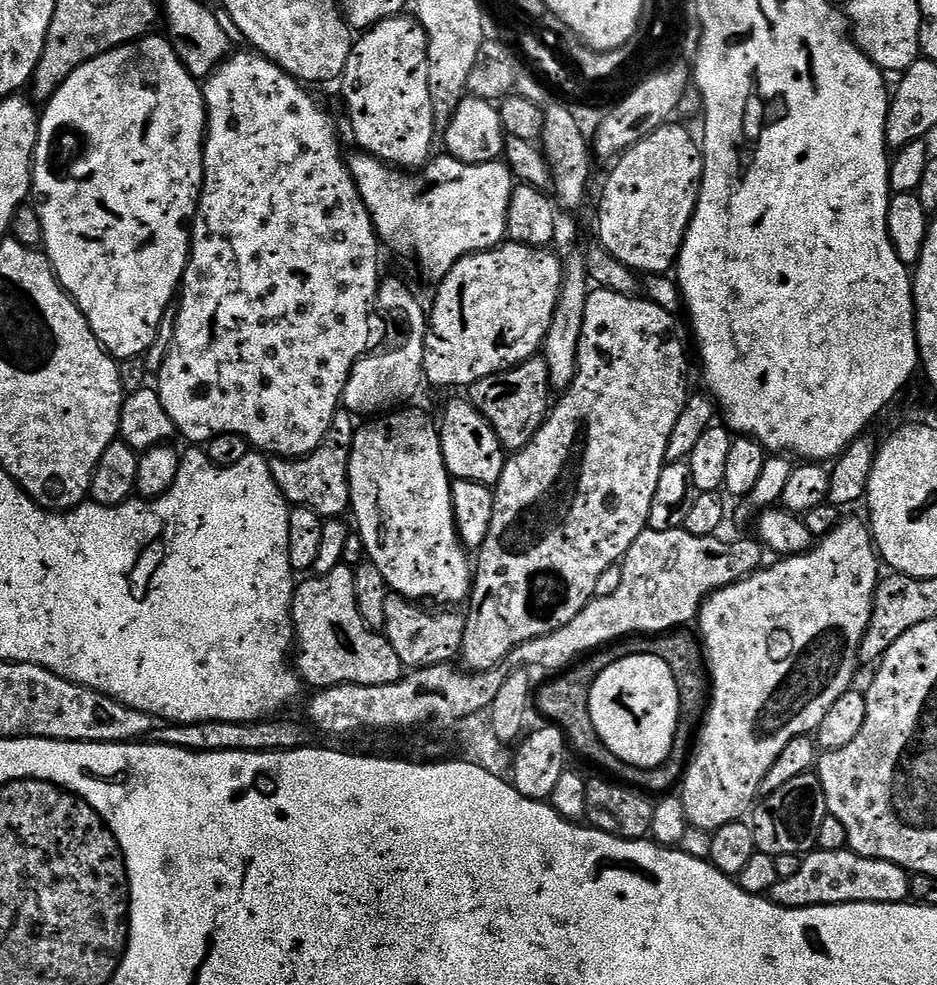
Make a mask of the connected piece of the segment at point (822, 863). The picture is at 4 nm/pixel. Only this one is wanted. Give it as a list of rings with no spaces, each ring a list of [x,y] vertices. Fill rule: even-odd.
[[[809,852],[800,861],[798,874],[791,878],[779,880],[770,894],[773,904],[781,904],[784,908],[813,908],[819,904],[846,904],[859,906],[862,904],[902,904],[910,896],[910,876],[894,862],[882,862],[874,858],[859,856],[857,852]]]

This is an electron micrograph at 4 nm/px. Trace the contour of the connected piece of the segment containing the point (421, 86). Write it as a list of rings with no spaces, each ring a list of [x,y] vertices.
[[[408,14],[389,15],[363,35],[353,43],[344,73],[338,78],[344,104],[348,107],[348,120],[352,123],[352,136],[370,156],[401,170],[423,169],[433,159],[432,143],[438,140],[427,77],[428,36],[420,22]]]

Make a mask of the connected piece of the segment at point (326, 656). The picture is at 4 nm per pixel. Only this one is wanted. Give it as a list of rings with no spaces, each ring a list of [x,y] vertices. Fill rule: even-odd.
[[[341,562],[334,570],[330,570],[330,574],[309,575],[309,580],[304,580],[295,585],[292,594],[292,626],[294,629],[294,653],[296,652],[296,660],[294,659],[294,668],[298,673],[299,679],[305,685],[313,684],[313,689],[333,688],[339,684],[357,684],[358,686],[386,686],[390,682],[398,682],[401,676],[405,675],[406,669],[404,663],[398,658],[398,654],[394,654],[394,646],[390,646],[388,637],[381,634],[377,629],[367,625],[359,613],[358,602],[355,600],[355,571],[351,567],[347,568],[347,563]]]

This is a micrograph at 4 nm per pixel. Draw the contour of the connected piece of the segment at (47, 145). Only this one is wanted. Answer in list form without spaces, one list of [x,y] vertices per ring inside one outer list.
[[[149,34],[143,40],[124,44],[110,50],[98,58],[88,60],[66,82],[62,82],[54,95],[43,105],[39,113],[40,133],[36,139],[36,151],[32,158],[31,199],[44,231],[43,251],[56,272],[64,291],[72,297],[86,322],[94,330],[100,344],[108,355],[117,361],[128,360],[132,356],[143,357],[144,351],[156,340],[160,323],[178,296],[178,289],[184,279],[188,265],[188,254],[192,247],[190,225],[196,215],[196,201],[200,199],[200,185],[204,182],[204,138],[206,135],[206,109],[204,94],[197,77],[189,74],[176,54],[171,39]]]

